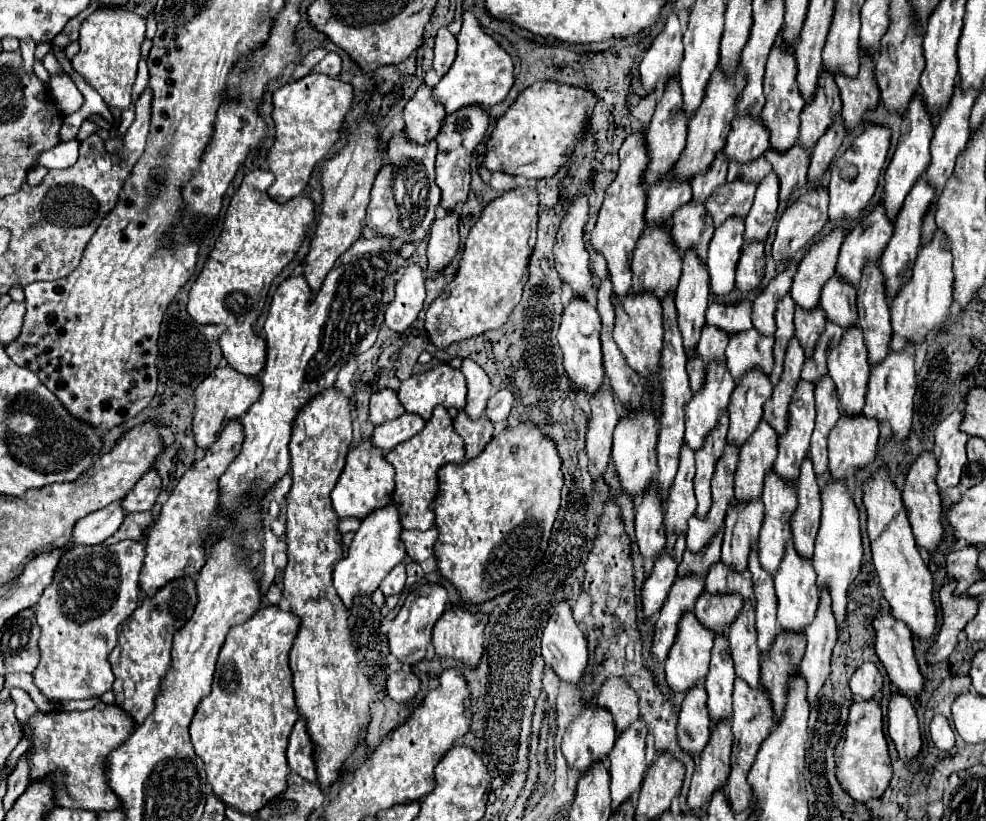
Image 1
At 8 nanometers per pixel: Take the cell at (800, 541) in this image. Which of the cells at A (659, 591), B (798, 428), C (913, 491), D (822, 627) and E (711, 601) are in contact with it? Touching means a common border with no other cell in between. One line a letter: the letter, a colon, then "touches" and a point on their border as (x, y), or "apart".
A: apart
B: touches (799, 469)
C: apart
D: apart
E: apart

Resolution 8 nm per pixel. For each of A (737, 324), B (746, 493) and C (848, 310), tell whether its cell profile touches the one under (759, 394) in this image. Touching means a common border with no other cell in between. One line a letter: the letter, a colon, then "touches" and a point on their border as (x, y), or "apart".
A: apart
B: touches (751, 434)
C: apart

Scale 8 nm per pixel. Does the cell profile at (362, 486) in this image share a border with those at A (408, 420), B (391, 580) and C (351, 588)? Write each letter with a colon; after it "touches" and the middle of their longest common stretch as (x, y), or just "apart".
A: touches (376, 445)
B: apart
C: touches (378, 507)

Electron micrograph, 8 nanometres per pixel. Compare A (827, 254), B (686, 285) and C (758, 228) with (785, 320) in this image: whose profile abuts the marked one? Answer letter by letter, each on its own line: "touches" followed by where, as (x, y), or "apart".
A: touches (793, 300)
B: apart
C: apart

